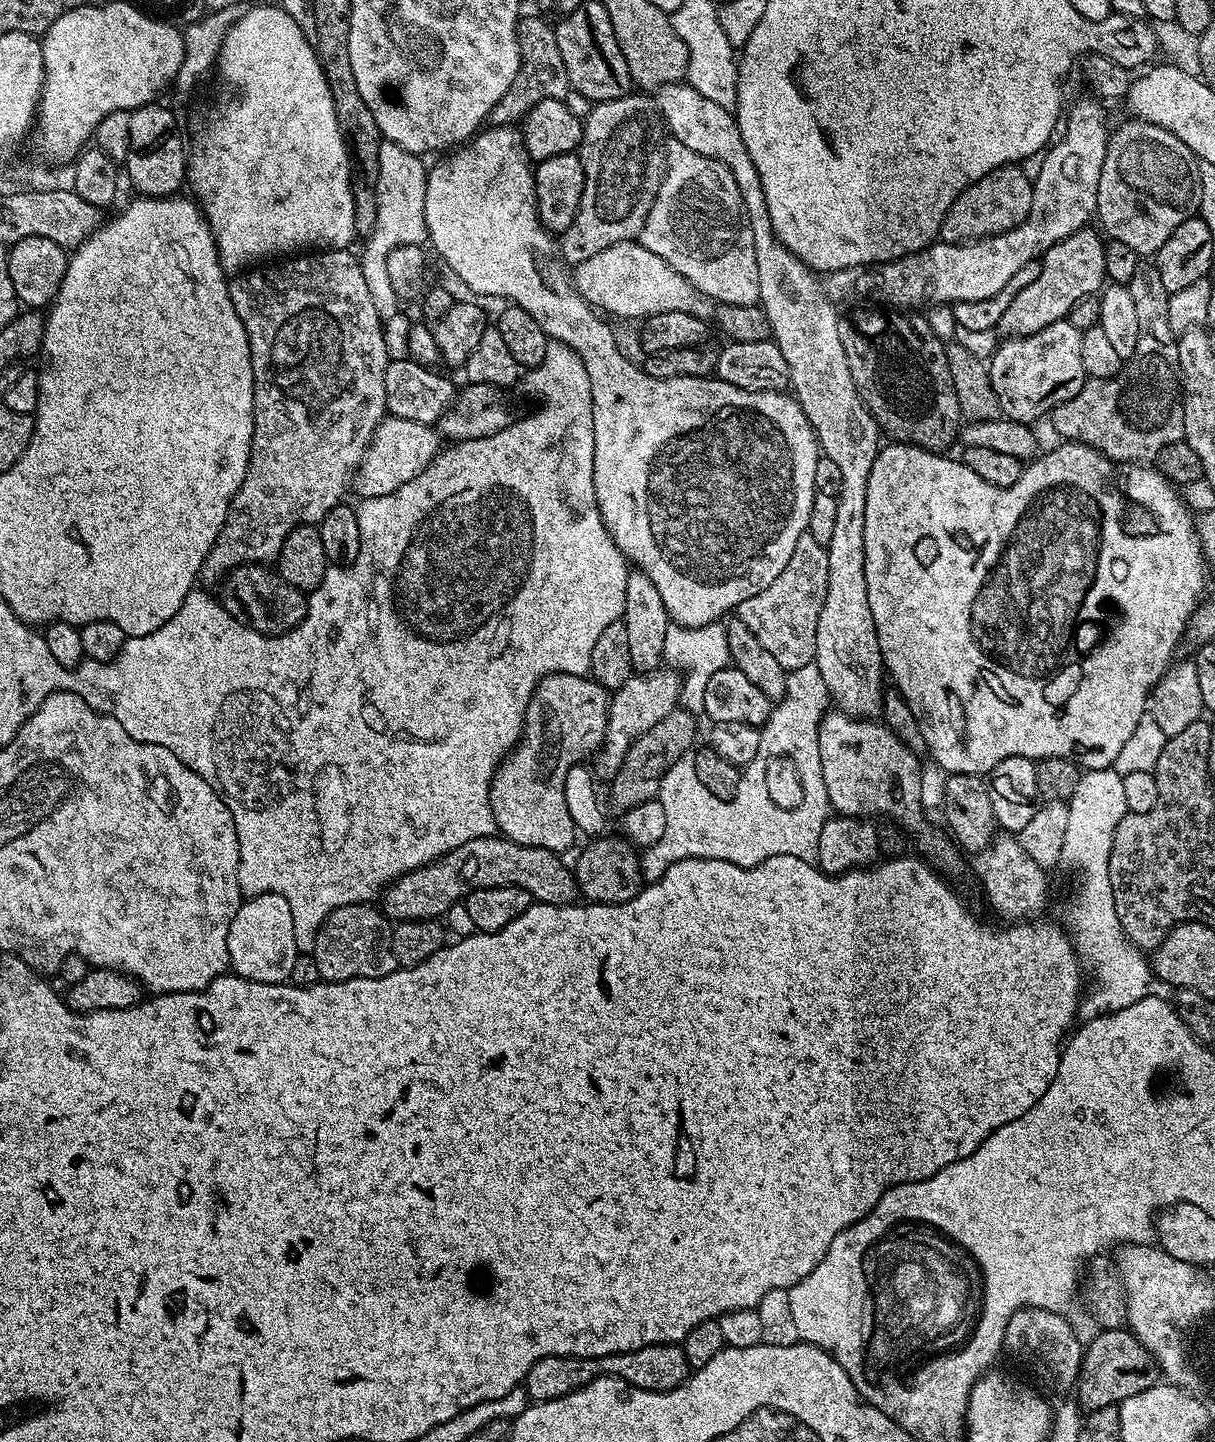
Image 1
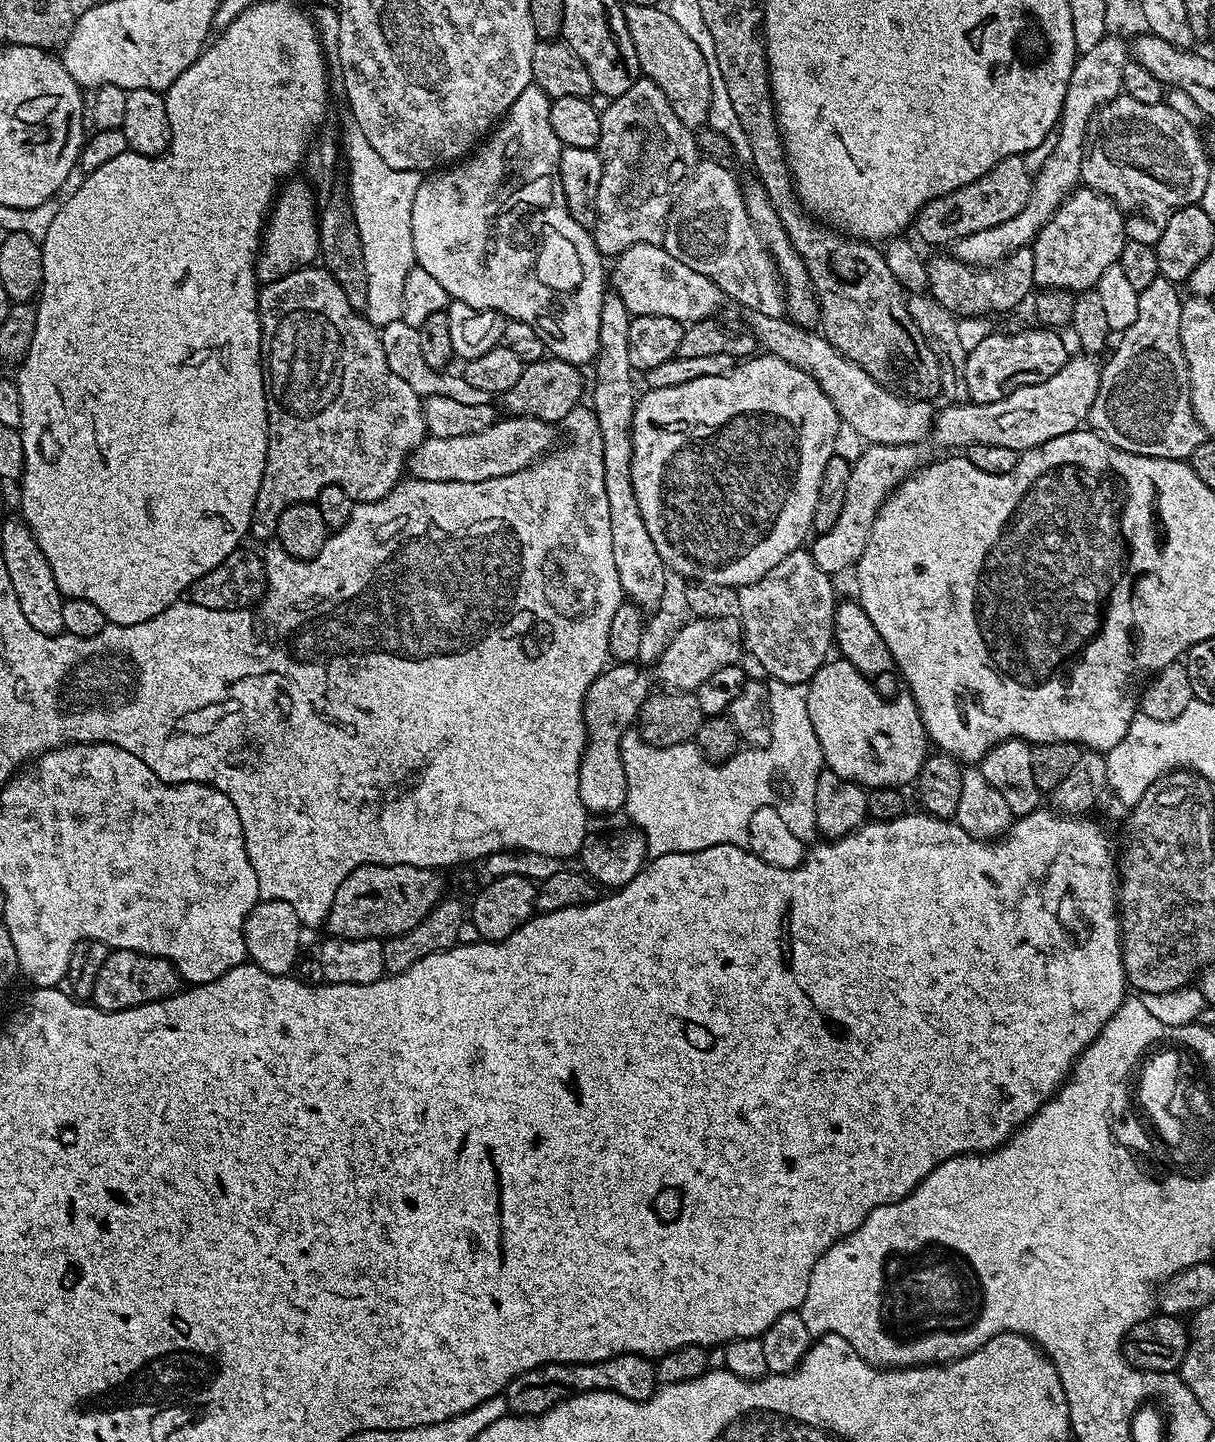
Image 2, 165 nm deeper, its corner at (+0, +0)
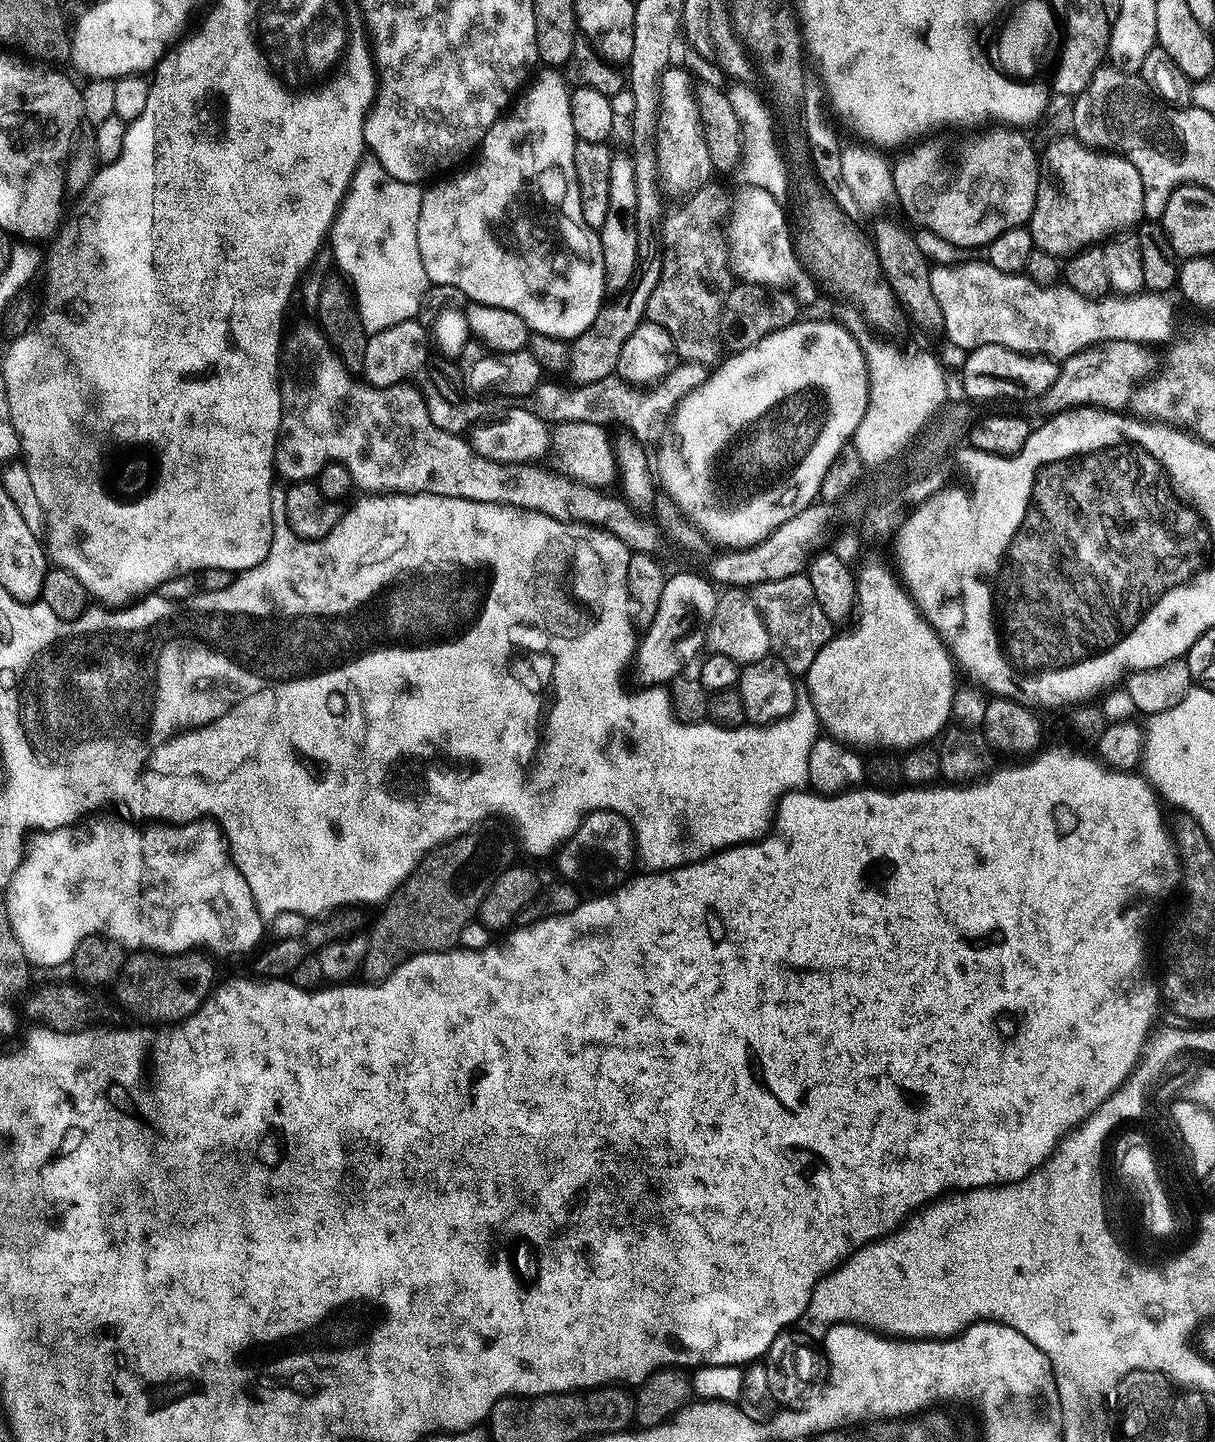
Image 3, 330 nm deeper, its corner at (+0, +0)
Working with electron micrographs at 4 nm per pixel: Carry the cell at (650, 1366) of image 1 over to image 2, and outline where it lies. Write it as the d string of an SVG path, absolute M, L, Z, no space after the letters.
M622 1354L593 1364L543 1364L534 1370L526 1370L515 1376L505 1386L502 1395L508 1403L509 1413L517 1416L540 1416L546 1410L553 1408L555 1404L562 1403L562 1401L578 1392L617 1392L622 1394L622 1398L648 1400L655 1394L657 1387L656 1366L649 1357L639 1356L638 1354Z

